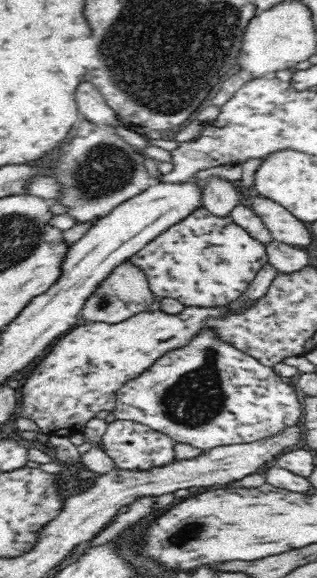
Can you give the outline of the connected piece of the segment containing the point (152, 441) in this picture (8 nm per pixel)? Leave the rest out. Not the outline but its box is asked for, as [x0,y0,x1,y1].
[101,419,177,471]

